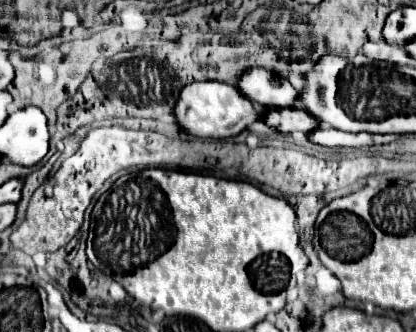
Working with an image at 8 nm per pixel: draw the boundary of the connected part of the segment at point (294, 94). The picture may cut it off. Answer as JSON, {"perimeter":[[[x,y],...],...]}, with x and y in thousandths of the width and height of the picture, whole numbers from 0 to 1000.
{"perimeter":[[[632,205],[589,211],[570,265],[589,295],[637,325],[695,325],[719,295],[719,277],[685,235]]]}

